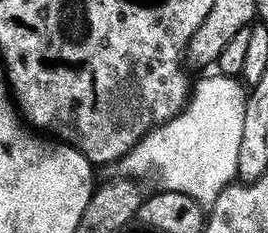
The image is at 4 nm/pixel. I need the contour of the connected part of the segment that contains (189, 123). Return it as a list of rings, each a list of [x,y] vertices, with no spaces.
[[[210,75],[214,76],[193,85],[180,115],[151,130],[122,159],[123,177],[138,182],[155,180],[159,189],[188,194],[188,198],[203,206],[213,206],[216,198],[238,180],[248,92],[235,77]]]

